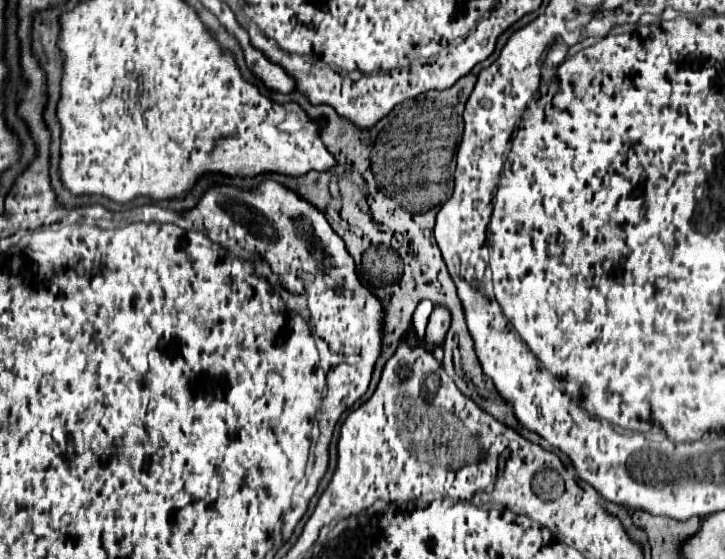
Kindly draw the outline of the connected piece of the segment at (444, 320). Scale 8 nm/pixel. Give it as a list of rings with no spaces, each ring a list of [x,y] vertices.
[[[435,305],[429,323],[427,323],[427,335],[425,335],[425,345],[429,347],[429,351],[433,351],[435,345],[441,345],[445,339],[445,333],[451,325],[451,313],[447,307],[443,305]]]

